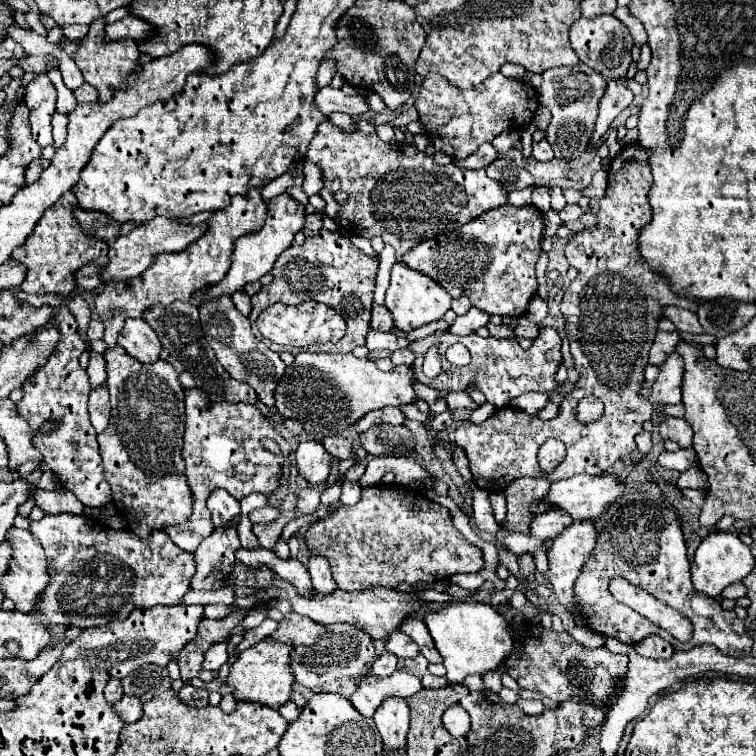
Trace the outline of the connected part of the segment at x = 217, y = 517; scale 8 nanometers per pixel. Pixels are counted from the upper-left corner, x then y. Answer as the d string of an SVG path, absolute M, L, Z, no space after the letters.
M215 490L215 492L209 496L209 500L207 500L207 508L211 510L215 528L229 526L231 522L241 520L239 502L237 502L233 496L229 496L227 490Z

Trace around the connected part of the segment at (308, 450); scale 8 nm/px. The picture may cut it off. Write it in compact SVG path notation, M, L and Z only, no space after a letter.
M301 442L295 452L295 460L297 460L299 474L311 486L319 486L319 484L327 482L327 478L331 474L333 458L329 454L325 454L325 448L319 442Z

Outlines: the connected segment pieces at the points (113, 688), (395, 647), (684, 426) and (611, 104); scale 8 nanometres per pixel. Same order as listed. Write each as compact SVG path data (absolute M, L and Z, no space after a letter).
M117 678L109 680L107 686L105 686L105 698L107 698L107 702L115 704L117 700L121 700L121 696L123 696L123 686L121 686L121 682L119 682Z
M405 632L389 634L389 638L385 642L385 648L399 658L415 658L419 654L419 646Z
M667 416L661 424L659 424L661 436L667 440L675 440L681 448L691 448L691 440L693 440L693 430L691 426L683 420L683 418L671 418Z
M627 78L609 80L607 82L607 90L605 90L605 94L601 98L601 106L599 106L599 116L597 116L597 122L595 122L595 130L591 134L591 140L589 140L587 148L593 148L597 144L597 140L609 130L611 122L615 120L615 116L621 114L625 108L631 106L633 94L631 94L631 90L627 90L625 82L627 82Z

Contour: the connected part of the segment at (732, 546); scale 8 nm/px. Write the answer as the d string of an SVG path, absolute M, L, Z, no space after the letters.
M717 532L709 534L707 538L701 540L699 548L695 550L693 564L691 564L691 576L693 576L693 586L697 592L707 594L707 596L719 596L729 584L741 582L755 566L755 558L745 546L737 534L733 532Z

